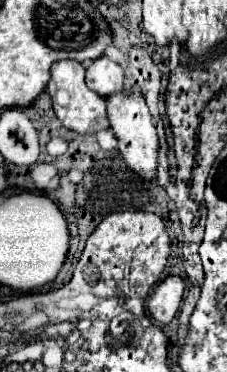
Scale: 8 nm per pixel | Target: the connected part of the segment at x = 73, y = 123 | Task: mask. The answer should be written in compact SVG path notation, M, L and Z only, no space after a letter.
M62 60L62 62L54 64L52 78L50 78L50 84L48 84L46 92L52 96L54 112L66 128L70 128L78 134L96 134L96 132L102 132L102 130L110 128L108 112L106 112L106 100L86 86L84 74L86 74L86 68L80 62Z

